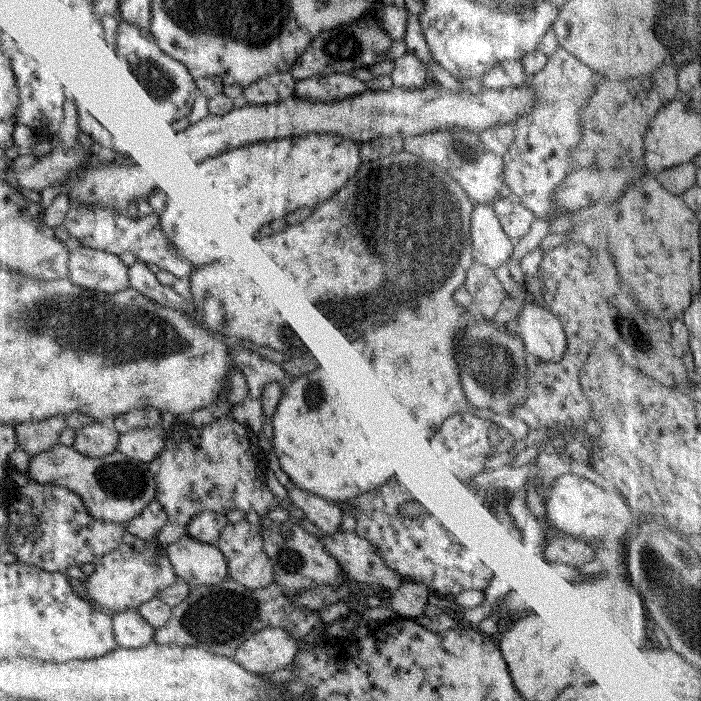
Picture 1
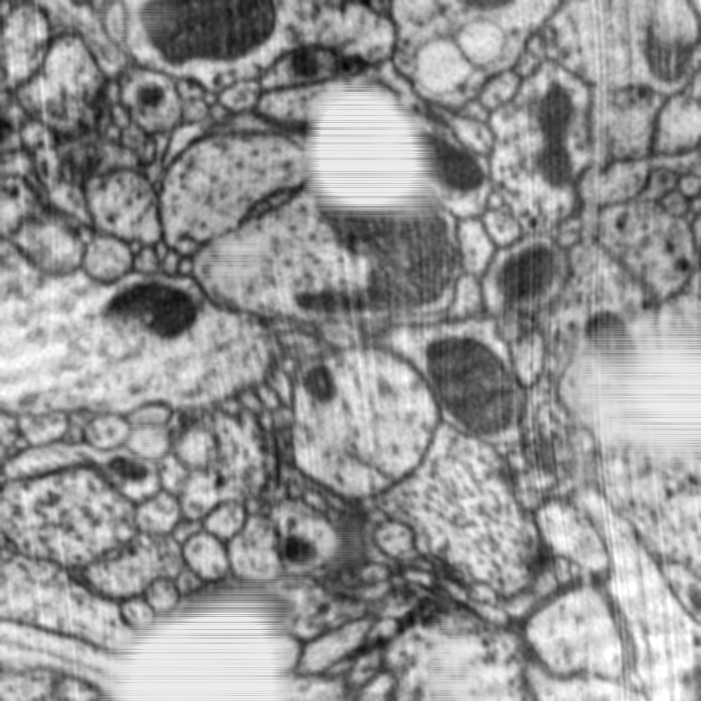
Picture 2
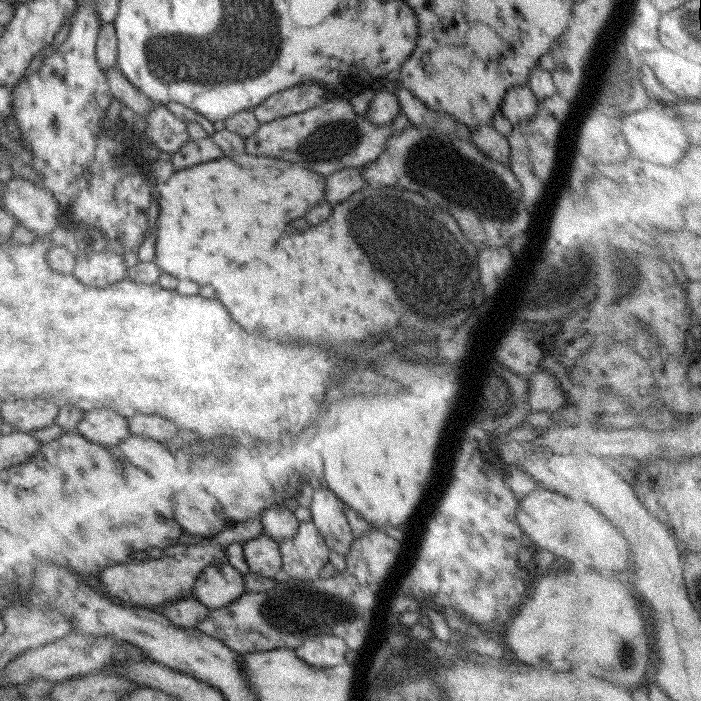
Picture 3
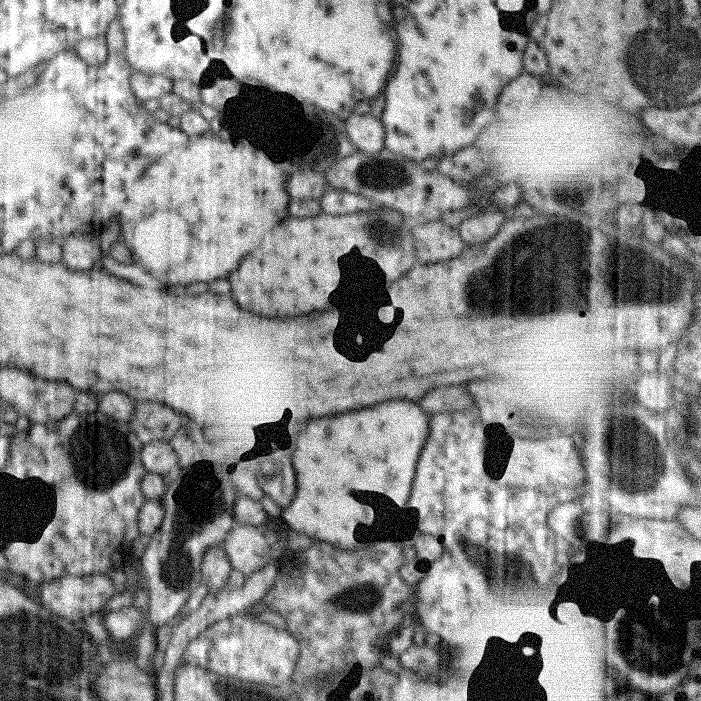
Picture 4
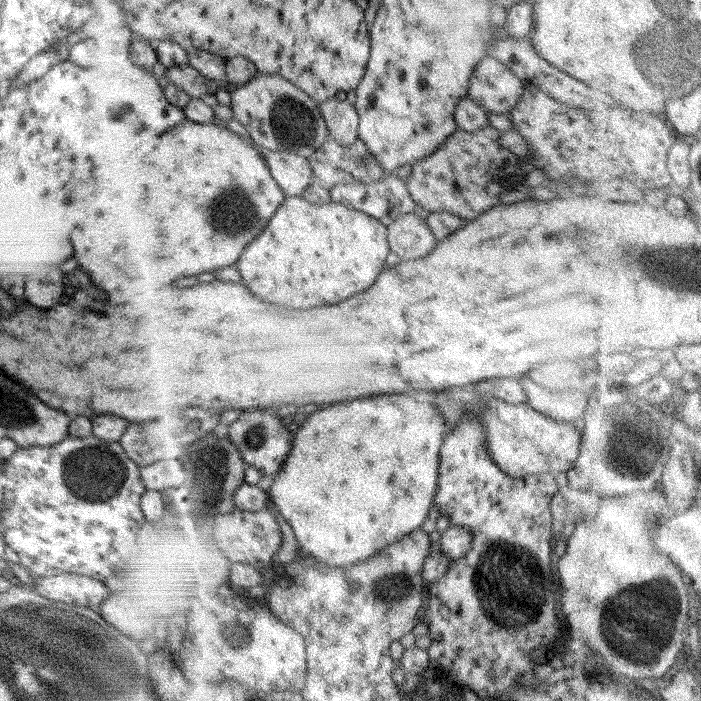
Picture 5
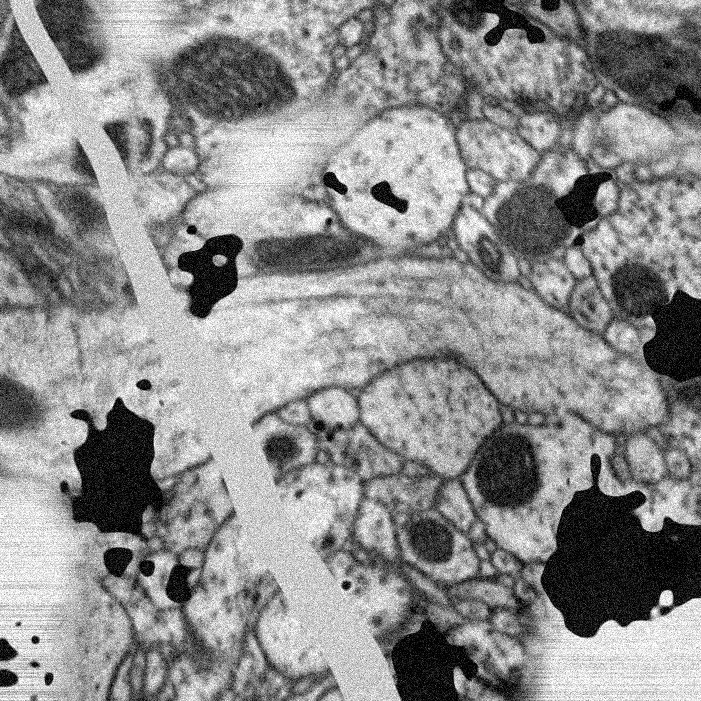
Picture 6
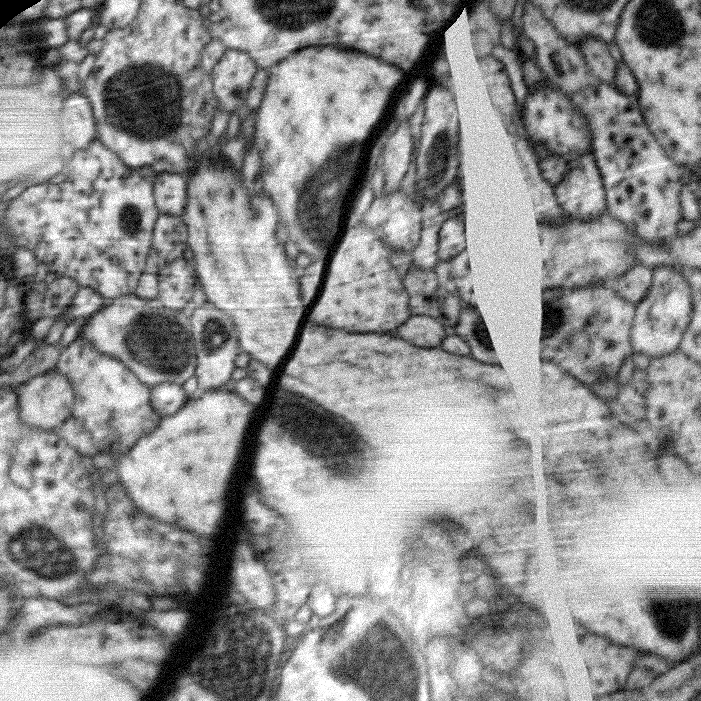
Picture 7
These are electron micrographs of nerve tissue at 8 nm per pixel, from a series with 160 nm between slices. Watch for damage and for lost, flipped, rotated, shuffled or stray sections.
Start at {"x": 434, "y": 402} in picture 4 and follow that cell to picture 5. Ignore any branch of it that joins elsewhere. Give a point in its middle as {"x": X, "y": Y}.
{"x": 511, "y": 391}

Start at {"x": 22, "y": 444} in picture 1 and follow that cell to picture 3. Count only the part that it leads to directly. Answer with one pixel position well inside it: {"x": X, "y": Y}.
{"x": 27, "y": 416}

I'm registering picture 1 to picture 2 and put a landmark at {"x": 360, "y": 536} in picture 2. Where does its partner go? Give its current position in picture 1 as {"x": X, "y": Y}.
{"x": 340, "y": 550}

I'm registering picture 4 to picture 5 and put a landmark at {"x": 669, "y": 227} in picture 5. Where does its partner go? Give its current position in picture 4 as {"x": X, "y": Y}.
{"x": 658, "y": 240}

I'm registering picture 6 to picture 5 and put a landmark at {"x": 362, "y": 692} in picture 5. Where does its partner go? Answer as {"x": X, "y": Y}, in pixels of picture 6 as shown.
{"x": 400, "y": 2}

